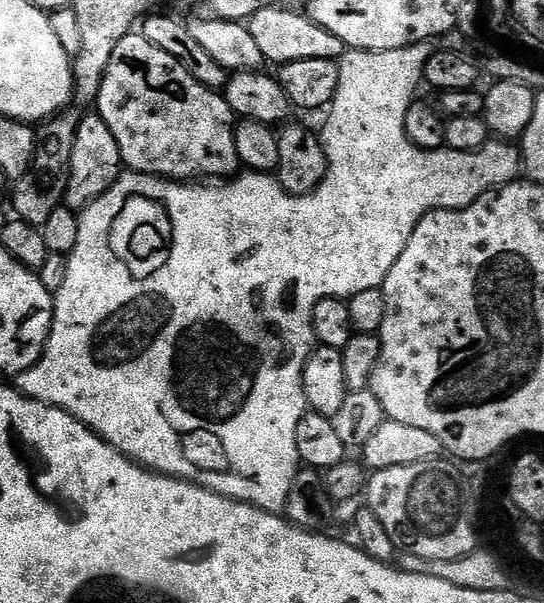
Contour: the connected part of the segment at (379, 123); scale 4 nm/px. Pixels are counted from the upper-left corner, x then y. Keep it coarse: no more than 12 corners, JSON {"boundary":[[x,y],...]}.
{"boundary":[[348,49],[311,194],[120,173],[27,398],[279,512],[313,308],[521,154]]}

